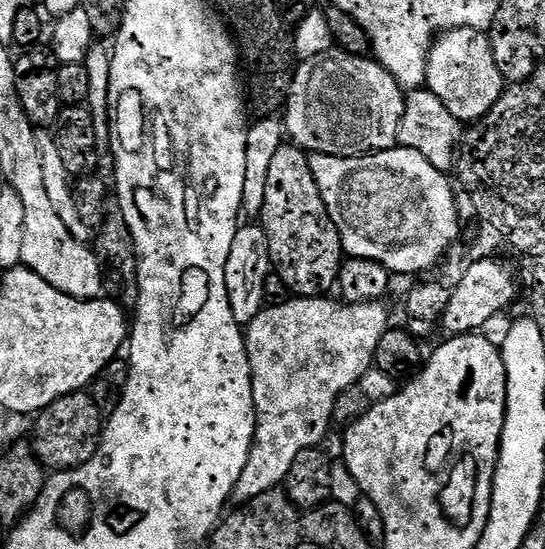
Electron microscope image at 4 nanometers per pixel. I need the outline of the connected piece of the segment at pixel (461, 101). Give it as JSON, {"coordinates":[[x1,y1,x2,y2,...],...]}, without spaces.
{"coordinates":[[469,27,444,32,433,42,429,53,426,87,454,118,461,121,483,119,506,90,504,74,494,61,491,38,484,31]]}

